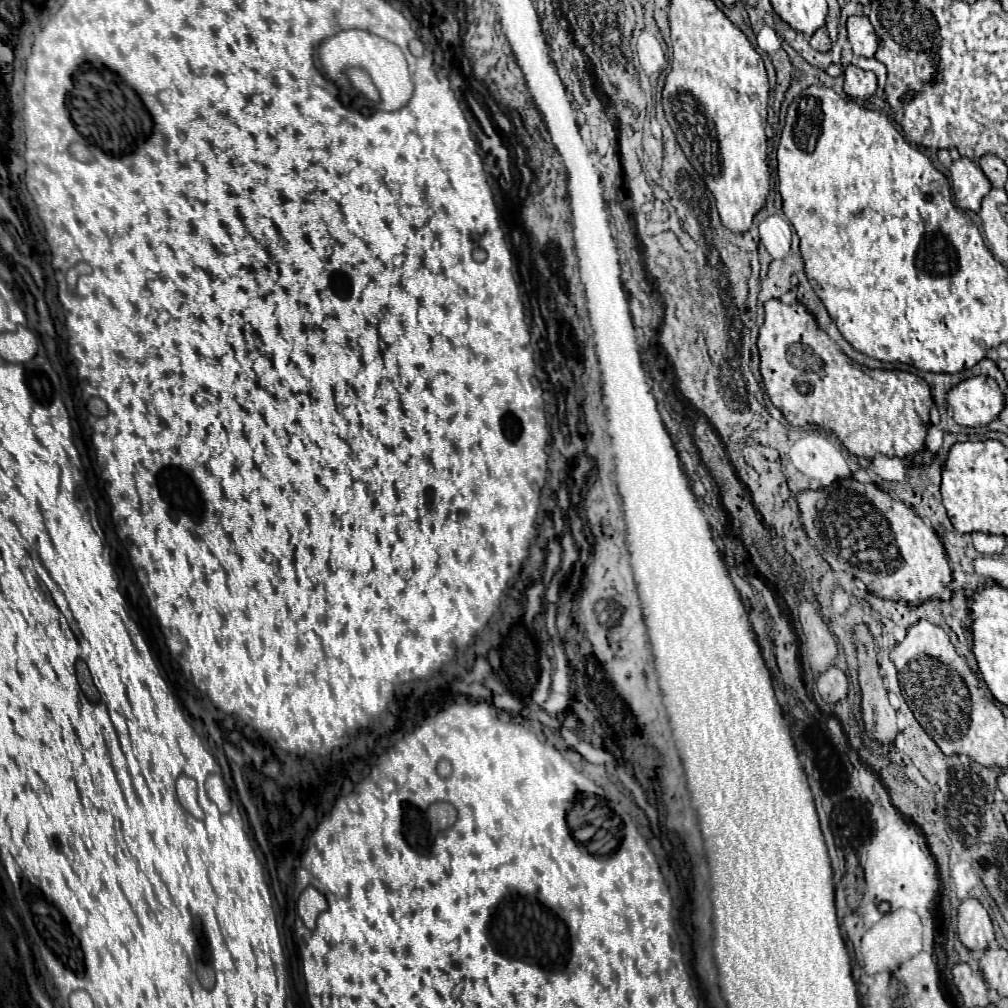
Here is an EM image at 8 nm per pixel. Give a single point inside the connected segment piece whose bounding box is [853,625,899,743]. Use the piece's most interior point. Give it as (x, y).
(880, 720)

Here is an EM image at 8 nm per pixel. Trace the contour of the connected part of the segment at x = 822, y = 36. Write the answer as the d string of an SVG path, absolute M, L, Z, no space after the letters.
M821 27L821 29L811 37L809 43L811 43L811 47L817 49L817 51L829 51L829 49L833 47L833 43L831 43L831 39L829 39L827 27Z

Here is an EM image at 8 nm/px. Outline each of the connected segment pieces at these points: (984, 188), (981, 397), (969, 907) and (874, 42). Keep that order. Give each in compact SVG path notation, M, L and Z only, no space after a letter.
M961 157L951 165L951 187L955 203L965 211L979 211L983 197L991 191L991 183L981 171L981 167L969 159Z
M971 377L947 393L953 419L965 427L985 427L999 419L1005 395L993 377Z
M967 899L959 905L957 931L959 931L961 943L969 951L983 953L987 947L991 947L995 943L995 931L993 931L989 913L975 899Z
M865 15L847 19L847 39L853 45L853 53L861 57L873 57L879 47L879 37Z

